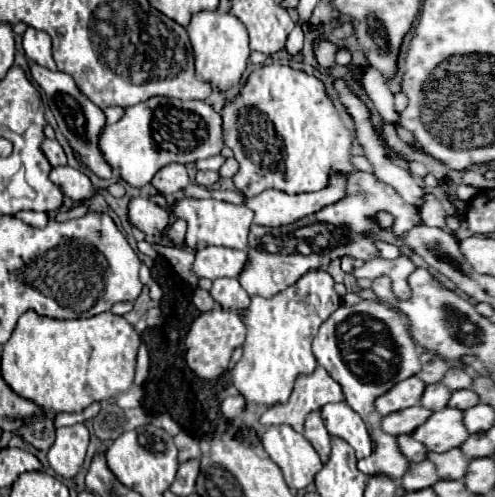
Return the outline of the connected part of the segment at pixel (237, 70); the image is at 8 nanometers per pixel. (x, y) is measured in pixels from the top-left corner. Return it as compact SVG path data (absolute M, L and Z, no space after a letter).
M219 9L199 11L191 17L191 23L187 25L187 33L195 51L197 79L209 81L213 87L219 87L221 91L235 87L247 67L247 59L251 53L247 29L243 27L243 23L235 15L223 13Z

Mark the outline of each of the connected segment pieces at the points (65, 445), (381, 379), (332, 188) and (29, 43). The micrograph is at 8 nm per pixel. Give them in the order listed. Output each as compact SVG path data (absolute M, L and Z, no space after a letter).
M83 423L73 427L59 427L55 445L49 449L47 459L51 469L65 479L73 479L85 459L89 445L89 431Z
M359 301L353 307L341 305L319 329L319 335L313 341L313 355L319 365L343 387L347 405L357 411L375 443L373 453L365 459L359 459L357 467L365 475L383 473L393 479L399 479L407 471L409 461L399 451L395 437L387 435L381 429L381 415L375 411L375 399L387 393L395 383L409 379L421 371L417 347L403 323L399 311L379 303L379 301Z
M331 173L327 187L321 191L287 195L283 191L269 189L253 199L247 199L245 205L255 213L253 223L257 223L257 225L265 225L265 227L289 225L301 217L307 217L307 215L343 199L345 183L347 183L347 175Z
M27 27L25 35L23 35L23 49L25 49L27 59L55 71L55 61L51 55L51 37L45 31Z

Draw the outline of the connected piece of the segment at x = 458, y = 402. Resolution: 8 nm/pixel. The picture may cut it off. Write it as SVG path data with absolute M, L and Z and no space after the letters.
M461 389L461 391L455 391L455 393L451 395L449 407L455 407L455 409L465 411L465 409L469 409L469 407L477 405L477 403L479 403L477 393L473 393L471 389Z

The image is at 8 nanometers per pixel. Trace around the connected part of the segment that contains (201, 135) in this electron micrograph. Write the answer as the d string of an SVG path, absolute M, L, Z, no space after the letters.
M151 97L125 109L119 123L107 125L99 137L105 161L133 187L147 185L153 175L169 163L195 163L197 159L219 155L223 149L221 117L205 101L181 101L171 97Z

